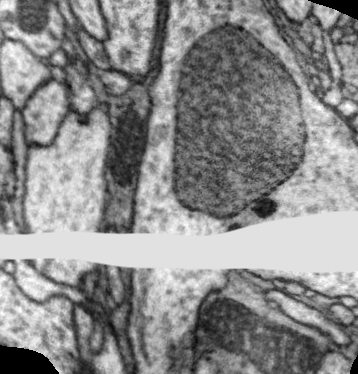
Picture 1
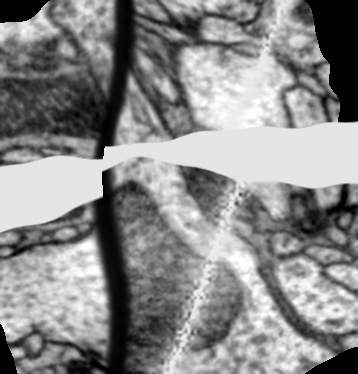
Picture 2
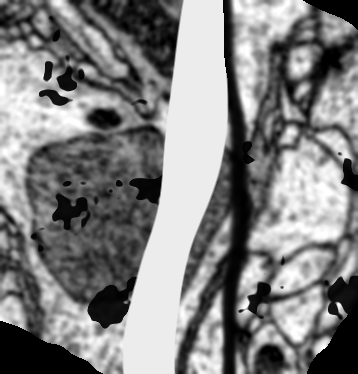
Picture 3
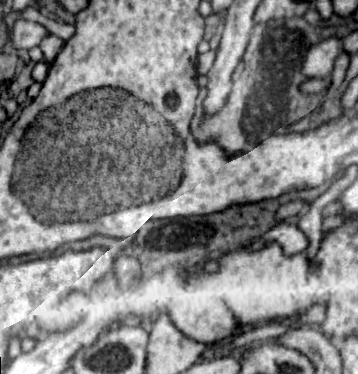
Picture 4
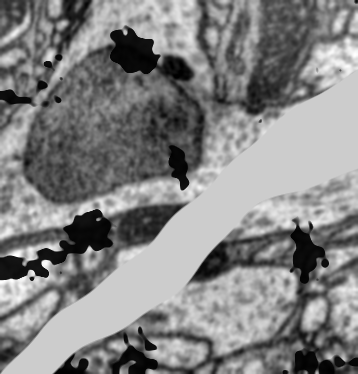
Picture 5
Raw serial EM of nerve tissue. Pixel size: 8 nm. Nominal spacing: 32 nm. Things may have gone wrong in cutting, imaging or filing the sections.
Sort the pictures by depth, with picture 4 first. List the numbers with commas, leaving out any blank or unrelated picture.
4, 3, 1, 2, 5

